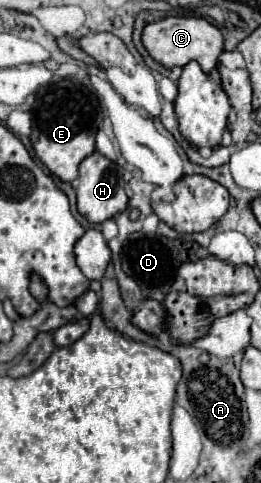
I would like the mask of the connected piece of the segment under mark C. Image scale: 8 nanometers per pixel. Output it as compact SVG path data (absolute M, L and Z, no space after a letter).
M176 16L176 18L164 18L160 22L152 22L144 28L142 32L142 42L148 50L148 54L160 62L164 68L174 68L174 66L186 66L188 62L198 62L200 68L210 74L212 70L218 68L218 58L224 52L224 36L218 26L210 24L204 18L186 18L186 16Z

